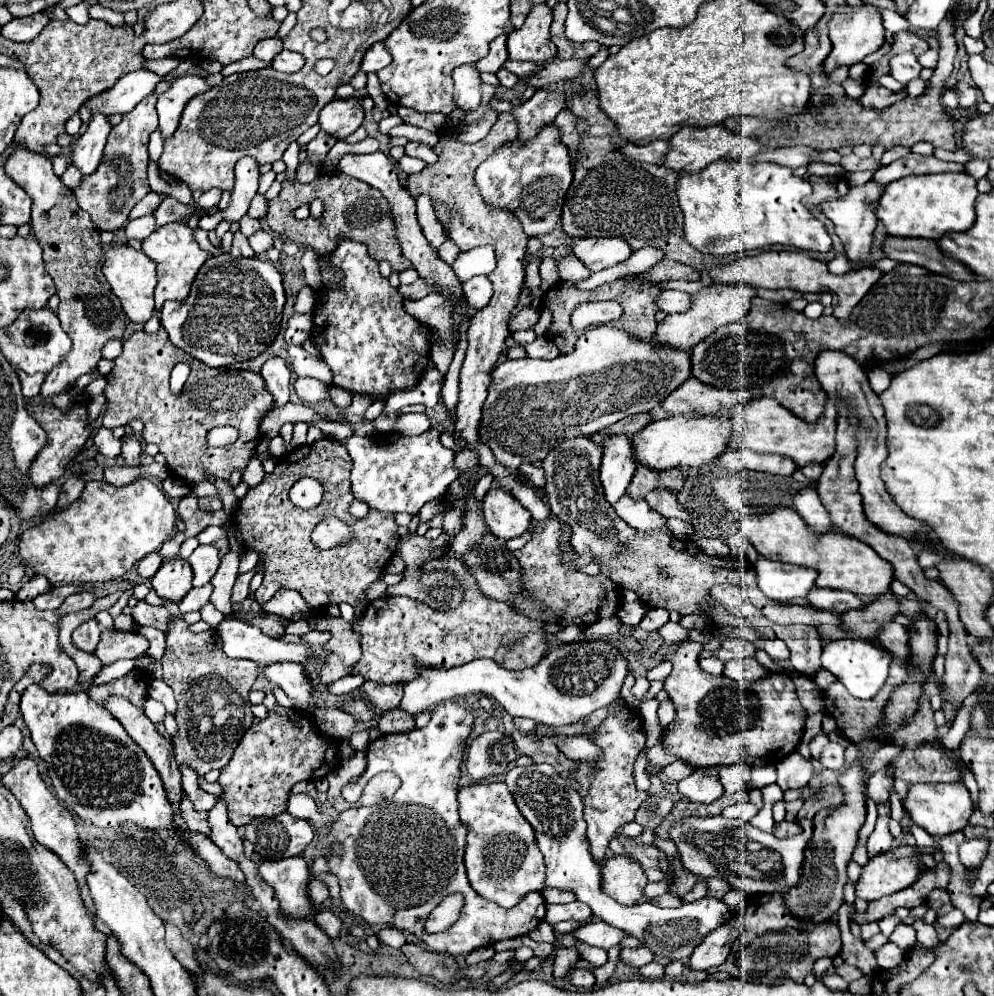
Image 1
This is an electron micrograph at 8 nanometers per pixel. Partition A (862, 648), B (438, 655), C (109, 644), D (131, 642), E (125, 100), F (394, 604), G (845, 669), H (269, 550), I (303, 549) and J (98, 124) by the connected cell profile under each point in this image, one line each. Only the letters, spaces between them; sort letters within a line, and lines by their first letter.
A G
B F
C D
E
H I
J

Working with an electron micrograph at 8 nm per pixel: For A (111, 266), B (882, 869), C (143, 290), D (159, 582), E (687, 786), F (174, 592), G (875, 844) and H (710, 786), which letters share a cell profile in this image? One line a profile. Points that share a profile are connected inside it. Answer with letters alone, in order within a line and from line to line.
A C
B
D F
E H
G

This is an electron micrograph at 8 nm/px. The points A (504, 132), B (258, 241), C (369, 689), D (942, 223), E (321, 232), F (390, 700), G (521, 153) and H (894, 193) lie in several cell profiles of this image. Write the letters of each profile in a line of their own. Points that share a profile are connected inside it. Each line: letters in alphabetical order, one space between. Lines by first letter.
A
B
C F
D H
E
G

